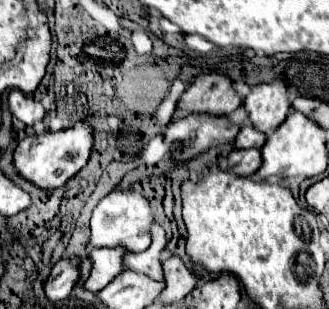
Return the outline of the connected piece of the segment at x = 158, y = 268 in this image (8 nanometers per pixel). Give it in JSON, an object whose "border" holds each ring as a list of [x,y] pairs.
{"border":[[[154,223],[152,245],[142,253],[128,253],[124,263],[130,271],[144,273],[156,281],[164,281],[164,271],[162,271],[162,261],[160,261],[160,253],[164,251],[164,247],[166,247],[166,233],[158,223]]]}

